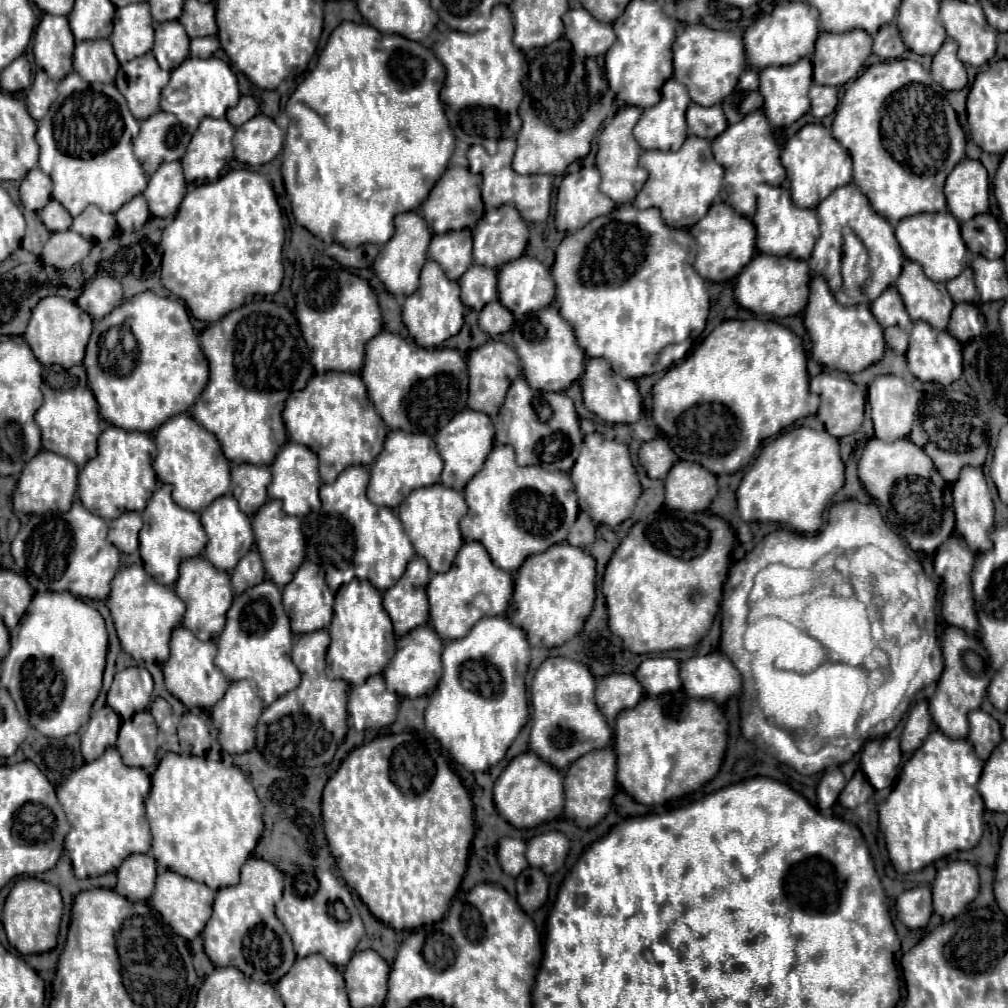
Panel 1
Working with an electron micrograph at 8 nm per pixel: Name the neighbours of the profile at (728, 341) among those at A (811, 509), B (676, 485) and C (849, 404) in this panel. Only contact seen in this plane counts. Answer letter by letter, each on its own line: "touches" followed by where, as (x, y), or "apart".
A: touches (767, 441)
B: touches (700, 465)
C: touches (819, 403)

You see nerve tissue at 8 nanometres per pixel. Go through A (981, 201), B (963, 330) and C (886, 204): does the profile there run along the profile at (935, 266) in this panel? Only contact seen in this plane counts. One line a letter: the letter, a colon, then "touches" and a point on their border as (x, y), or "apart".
A: touches (954, 216)
B: apart
C: touches (920, 213)

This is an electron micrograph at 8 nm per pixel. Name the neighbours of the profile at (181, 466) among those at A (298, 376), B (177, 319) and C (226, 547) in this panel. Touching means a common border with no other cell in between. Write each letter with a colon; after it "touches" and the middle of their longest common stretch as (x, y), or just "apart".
A: touches (212, 433)
B: touches (171, 417)
C: touches (215, 500)

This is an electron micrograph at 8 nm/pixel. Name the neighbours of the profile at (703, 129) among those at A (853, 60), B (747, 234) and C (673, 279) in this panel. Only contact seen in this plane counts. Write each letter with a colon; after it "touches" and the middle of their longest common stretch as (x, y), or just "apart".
A: apart
B: apart
C: apart

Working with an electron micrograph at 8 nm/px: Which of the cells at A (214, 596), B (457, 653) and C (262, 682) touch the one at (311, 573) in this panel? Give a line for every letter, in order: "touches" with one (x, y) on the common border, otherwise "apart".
A: apart
B: apart
C: touches (287, 614)

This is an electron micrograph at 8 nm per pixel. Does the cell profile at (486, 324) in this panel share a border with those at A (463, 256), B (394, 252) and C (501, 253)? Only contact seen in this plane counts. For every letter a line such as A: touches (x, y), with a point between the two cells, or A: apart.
A: apart
B: apart
C: apart

